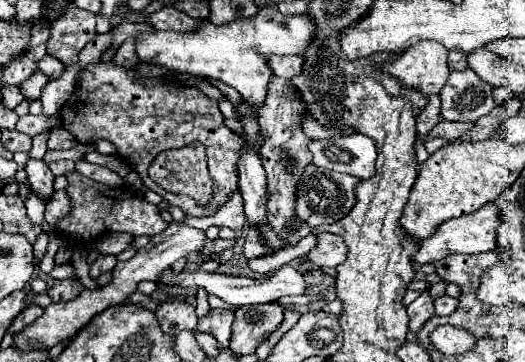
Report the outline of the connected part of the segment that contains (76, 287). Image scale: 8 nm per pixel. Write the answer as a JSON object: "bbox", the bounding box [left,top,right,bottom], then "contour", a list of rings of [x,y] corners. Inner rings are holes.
{"bbox":[47,279,85,303],"contour":[[[63,279],[63,281],[55,281],[55,283],[47,289],[47,295],[49,295],[53,301],[65,303],[65,301],[75,299],[83,289],[85,289],[85,287],[83,287],[77,279]]]}

